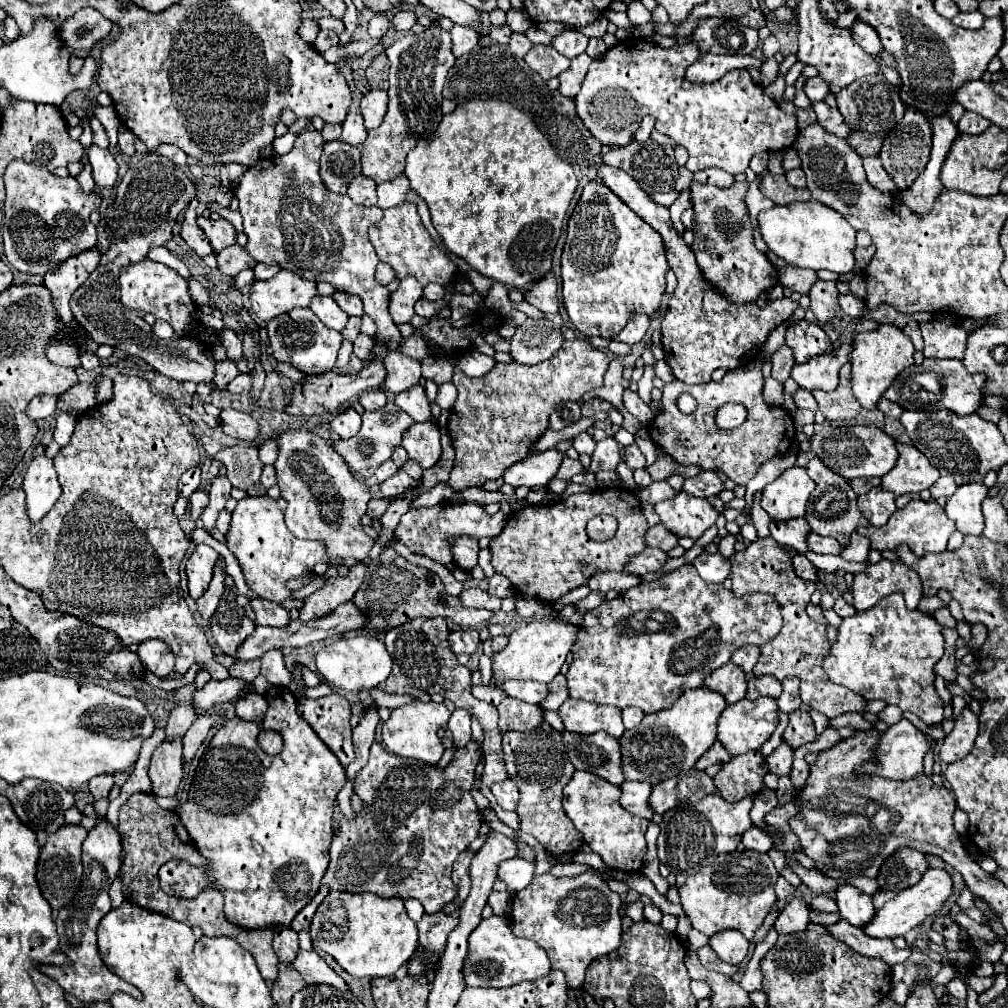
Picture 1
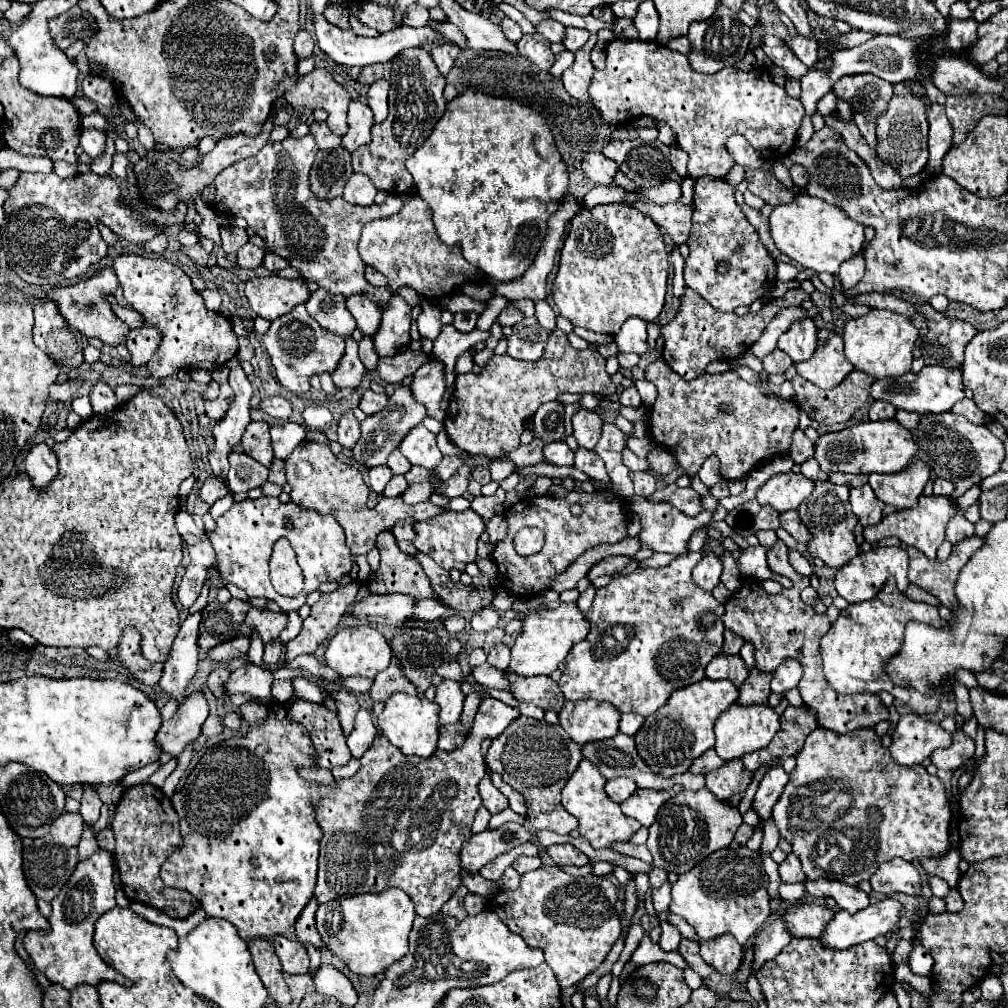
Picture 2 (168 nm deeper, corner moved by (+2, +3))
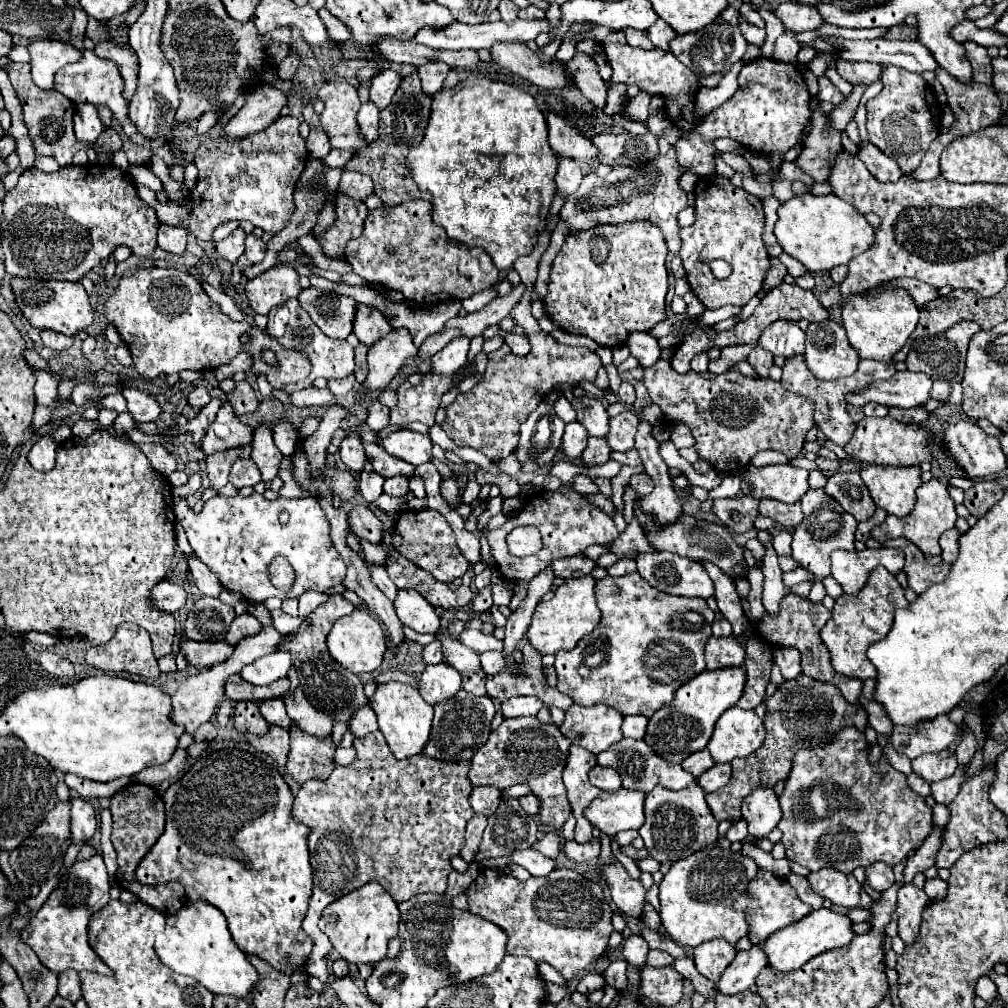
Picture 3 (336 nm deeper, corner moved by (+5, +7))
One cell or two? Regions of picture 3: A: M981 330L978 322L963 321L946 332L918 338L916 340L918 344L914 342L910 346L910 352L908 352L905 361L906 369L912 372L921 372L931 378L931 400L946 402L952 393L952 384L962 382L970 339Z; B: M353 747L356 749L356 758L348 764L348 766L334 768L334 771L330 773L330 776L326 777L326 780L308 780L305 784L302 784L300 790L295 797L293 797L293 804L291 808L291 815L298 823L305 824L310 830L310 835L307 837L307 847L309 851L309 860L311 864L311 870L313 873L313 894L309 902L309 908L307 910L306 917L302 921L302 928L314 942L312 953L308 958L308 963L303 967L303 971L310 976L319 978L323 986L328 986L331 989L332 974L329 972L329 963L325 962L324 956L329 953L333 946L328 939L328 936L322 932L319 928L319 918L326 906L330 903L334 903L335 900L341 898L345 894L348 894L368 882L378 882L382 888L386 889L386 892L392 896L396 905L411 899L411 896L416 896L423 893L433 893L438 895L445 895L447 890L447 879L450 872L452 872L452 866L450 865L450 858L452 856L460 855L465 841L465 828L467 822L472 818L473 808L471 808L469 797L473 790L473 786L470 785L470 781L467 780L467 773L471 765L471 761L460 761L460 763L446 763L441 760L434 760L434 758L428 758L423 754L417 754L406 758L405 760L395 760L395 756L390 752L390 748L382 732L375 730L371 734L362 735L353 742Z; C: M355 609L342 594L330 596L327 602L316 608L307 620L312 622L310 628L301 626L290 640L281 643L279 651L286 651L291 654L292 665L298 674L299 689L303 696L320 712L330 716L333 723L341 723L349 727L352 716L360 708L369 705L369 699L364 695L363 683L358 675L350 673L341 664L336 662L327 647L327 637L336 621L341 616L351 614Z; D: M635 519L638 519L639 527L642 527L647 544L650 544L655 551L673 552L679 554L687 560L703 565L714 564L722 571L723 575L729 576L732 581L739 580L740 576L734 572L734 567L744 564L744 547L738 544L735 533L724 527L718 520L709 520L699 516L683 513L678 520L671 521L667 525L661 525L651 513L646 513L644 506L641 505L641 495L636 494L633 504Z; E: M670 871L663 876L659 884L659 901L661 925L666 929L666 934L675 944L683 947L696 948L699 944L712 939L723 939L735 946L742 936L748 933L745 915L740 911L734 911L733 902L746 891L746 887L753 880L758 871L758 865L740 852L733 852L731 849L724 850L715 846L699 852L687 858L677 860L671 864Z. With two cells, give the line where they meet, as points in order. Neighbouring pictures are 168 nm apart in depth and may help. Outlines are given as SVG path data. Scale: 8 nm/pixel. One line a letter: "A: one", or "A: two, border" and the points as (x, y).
A: one
B: one
C: one
D: one
E: one

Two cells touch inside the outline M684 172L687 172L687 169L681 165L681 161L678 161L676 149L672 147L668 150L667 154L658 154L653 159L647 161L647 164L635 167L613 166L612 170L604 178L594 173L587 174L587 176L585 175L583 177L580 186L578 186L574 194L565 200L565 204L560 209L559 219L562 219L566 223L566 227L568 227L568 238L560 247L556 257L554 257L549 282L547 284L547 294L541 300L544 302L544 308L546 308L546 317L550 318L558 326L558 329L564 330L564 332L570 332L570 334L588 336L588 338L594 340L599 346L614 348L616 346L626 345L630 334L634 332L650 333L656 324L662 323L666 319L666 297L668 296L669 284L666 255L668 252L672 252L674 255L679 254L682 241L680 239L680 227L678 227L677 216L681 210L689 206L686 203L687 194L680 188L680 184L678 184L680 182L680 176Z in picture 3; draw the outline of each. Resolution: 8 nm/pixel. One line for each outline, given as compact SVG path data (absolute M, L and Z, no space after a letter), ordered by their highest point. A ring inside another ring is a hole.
M672 147L667 154L658 154L644 165L613 166L604 178L594 173L587 174L574 194L565 200L559 212L559 219L568 227L568 238L581 235L582 232L602 224L619 225L634 221L652 223L662 232L669 252L678 255L682 241L677 216L689 206L686 203L686 192L678 184L684 172L687 172L687 169L678 161L676 149Z
M652 223L610 225L602 224L567 238L560 247L551 265L547 294L544 295L546 317L558 329L570 334L588 336L606 348L626 345L634 332L650 333L656 324L666 319L666 297L668 296L668 272L666 255L669 250L663 240L662 232Z

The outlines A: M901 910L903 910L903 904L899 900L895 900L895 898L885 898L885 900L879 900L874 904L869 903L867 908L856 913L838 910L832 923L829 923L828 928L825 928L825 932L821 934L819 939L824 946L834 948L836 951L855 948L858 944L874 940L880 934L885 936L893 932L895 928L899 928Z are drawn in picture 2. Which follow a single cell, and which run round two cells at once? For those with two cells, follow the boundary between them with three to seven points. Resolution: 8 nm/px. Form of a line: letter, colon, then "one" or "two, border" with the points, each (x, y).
A: one

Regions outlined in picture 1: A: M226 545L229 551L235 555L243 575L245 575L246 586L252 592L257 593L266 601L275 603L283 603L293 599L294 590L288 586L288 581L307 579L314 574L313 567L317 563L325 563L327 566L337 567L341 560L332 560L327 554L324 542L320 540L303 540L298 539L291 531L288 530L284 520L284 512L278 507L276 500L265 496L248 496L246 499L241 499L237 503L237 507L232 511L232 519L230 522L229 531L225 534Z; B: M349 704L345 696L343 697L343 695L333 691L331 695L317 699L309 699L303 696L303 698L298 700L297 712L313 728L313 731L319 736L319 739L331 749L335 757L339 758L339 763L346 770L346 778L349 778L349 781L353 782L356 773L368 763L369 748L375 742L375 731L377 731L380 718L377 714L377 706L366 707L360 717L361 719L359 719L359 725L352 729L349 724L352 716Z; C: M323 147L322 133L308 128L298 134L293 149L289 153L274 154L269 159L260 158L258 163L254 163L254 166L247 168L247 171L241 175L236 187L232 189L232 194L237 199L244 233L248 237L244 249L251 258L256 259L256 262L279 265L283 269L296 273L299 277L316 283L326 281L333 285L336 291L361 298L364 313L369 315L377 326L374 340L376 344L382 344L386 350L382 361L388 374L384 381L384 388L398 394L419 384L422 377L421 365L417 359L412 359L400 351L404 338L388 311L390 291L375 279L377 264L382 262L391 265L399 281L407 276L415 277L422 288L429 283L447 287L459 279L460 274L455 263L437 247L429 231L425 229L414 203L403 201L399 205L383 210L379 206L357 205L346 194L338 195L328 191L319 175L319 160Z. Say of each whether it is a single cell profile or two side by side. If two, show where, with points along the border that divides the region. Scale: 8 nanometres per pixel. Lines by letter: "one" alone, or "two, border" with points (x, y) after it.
A: one
B: two, border (352, 729), (351, 741), (355, 755), (345, 769)
C: two, border (384, 210), (382, 217), (367, 229), (368, 239), (379, 262)

